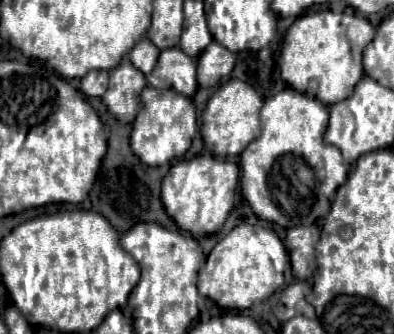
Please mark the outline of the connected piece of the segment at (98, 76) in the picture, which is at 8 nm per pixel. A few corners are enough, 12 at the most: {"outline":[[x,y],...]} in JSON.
{"outline":[[89,71],[81,79],[87,97],[105,93],[109,73]]}

